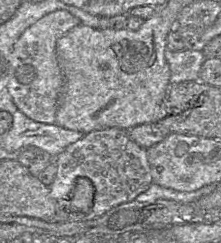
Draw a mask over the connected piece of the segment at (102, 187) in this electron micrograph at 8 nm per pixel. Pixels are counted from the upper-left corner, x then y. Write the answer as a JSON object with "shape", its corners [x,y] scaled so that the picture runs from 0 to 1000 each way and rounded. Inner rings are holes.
{"shape":[[[484,527],[466,535],[385,547],[353,580],[317,593],[303,609],[244,650],[258,712],[244,745],[222,765],[226,807],[253,823],[249,914],[389,909],[425,905],[462,889],[502,856],[611,823],[656,790],[688,757],[683,700],[665,646],[665,617],[602,580],[575,535],[543,527]],[[357,728],[398,733],[425,765],[425,823],[403,872],[317,868],[317,823],[339,745]]]}

